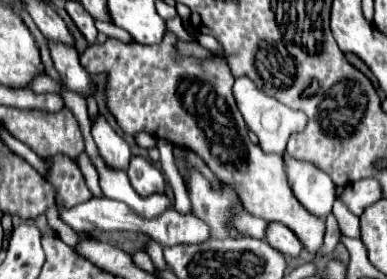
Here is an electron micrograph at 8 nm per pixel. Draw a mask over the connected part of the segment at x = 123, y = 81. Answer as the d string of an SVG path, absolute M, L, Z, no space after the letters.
M172 32L166 34L164 42L154 44L154 46L124 44L118 38L108 38L104 44L98 44L98 42L90 44L86 52L80 56L80 62L92 74L98 74L102 70L108 74L108 108L116 116L124 134L134 136L138 132L148 132L148 134L154 134L156 138L164 138L176 146L192 150L206 162L206 166L212 170L216 178L230 182L232 186L238 188L242 204L252 216L288 226L300 238L304 248L314 254L322 246L324 220L310 214L294 198L286 182L282 156L262 152L262 148L248 138L248 128L232 96L234 76L230 74L226 62L224 60L220 62L218 58L204 60L204 62L198 62L194 58L174 58L174 40L176 36Z

